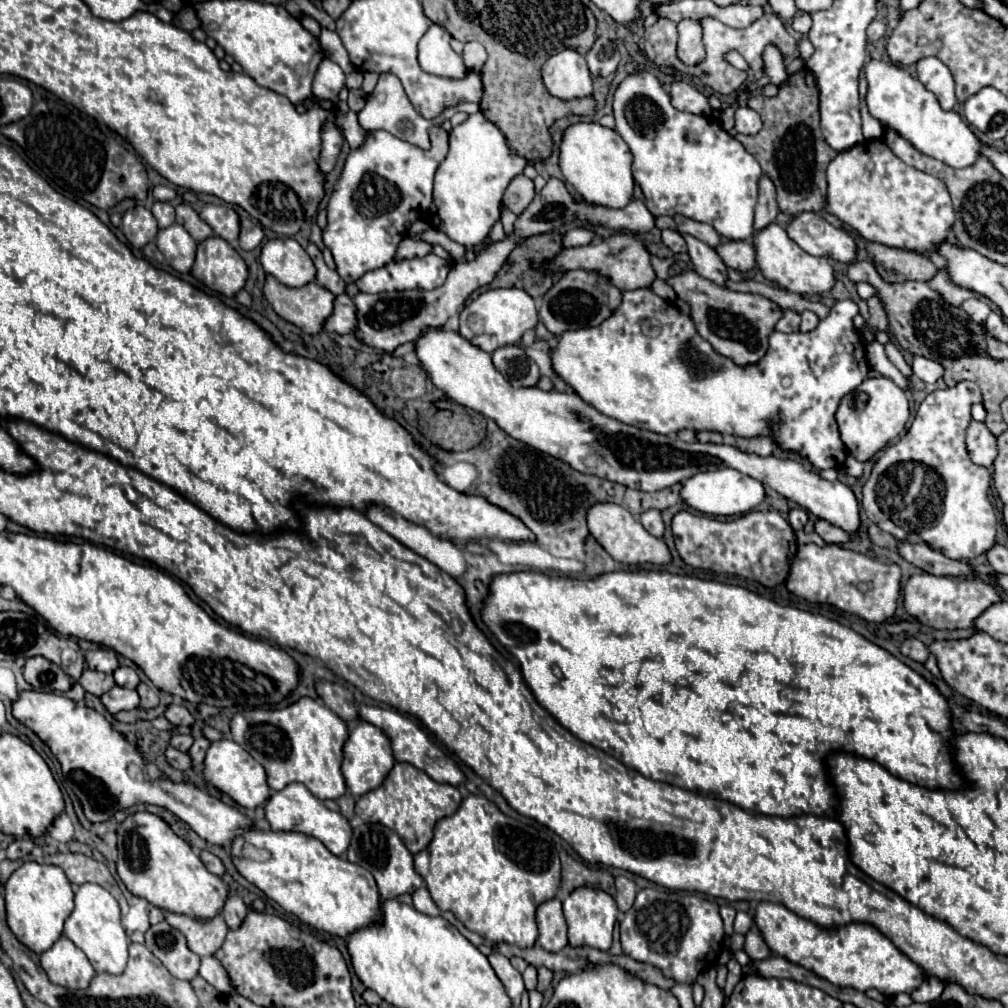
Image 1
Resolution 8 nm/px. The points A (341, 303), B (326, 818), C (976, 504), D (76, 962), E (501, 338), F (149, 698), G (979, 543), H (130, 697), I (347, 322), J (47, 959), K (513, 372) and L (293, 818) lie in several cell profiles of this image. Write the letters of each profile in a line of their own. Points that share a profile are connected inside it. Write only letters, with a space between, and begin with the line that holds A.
A I
B L
C G
D J
E
F
H
K

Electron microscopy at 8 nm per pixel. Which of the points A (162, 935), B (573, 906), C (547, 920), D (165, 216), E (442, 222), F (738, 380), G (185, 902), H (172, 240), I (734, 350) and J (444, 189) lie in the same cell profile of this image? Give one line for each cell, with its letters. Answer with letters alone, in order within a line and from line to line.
A
B
C
D
E J
F
G
H
I

